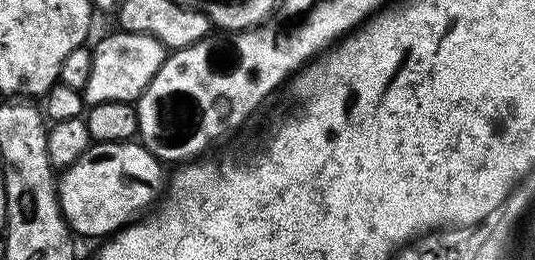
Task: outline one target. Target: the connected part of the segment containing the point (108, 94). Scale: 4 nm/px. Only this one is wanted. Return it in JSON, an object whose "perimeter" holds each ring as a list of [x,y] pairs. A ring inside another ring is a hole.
{"perimeter":[[[120,30],[103,37],[97,45],[92,45],[91,51],[91,78],[87,78],[87,86],[83,89],[84,103],[89,106],[103,102],[133,104],[141,97],[151,78],[155,78],[167,55],[165,45],[160,44],[154,36]]]}

